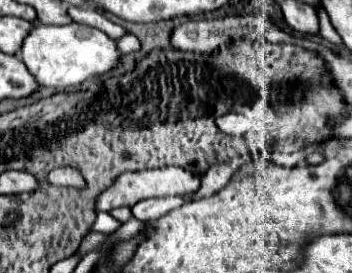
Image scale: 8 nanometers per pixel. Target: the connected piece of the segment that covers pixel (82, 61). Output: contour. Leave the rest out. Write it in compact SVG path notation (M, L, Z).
M71 23L71 25L39 25L35 27L27 39L23 41L23 49L19 53L27 69L39 77L39 83L45 87L53 89L67 89L67 87L79 87L83 81L91 77L99 77L115 67L121 65L123 53L117 47L117 41L105 35L103 31L81 25L81 23Z

